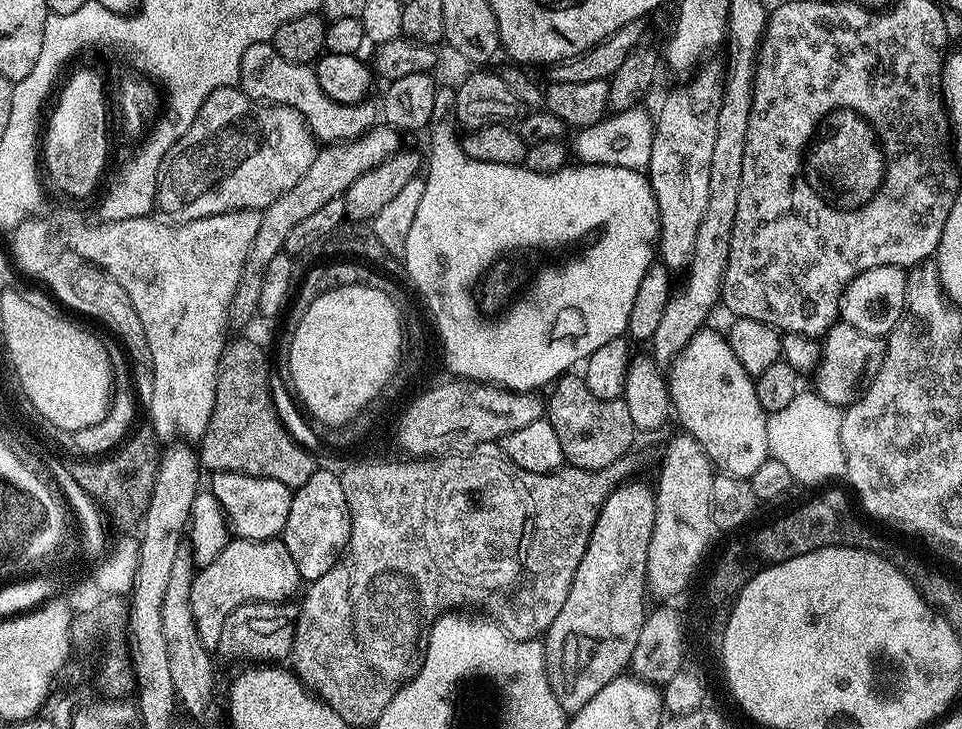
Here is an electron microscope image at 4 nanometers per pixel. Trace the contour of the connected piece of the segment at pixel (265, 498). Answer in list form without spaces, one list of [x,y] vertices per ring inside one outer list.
[[[212,472],[210,491],[224,509],[230,519],[231,529],[241,540],[271,540],[279,537],[286,526],[286,518],[290,518],[290,502],[293,489],[287,488],[282,482],[274,482],[274,478],[258,478],[247,476],[241,472]]]

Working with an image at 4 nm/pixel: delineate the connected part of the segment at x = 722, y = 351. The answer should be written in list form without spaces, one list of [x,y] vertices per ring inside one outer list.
[[[706,326],[697,331],[669,367],[668,391],[671,394],[673,413],[682,424],[681,429],[698,441],[717,469],[727,475],[748,480],[770,456],[767,437],[769,413],[758,400],[755,379],[738,362],[727,337],[721,331],[718,333],[710,329]]]

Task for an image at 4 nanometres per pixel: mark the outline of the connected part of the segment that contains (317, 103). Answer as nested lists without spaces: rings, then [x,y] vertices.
[[[271,43],[255,44],[242,54],[240,63],[240,91],[252,100],[259,100],[266,104],[281,104],[287,108],[298,110],[304,116],[313,135],[322,142],[339,142],[352,140],[361,136],[378,120],[378,108],[372,102],[362,104],[343,104],[334,102],[318,86],[315,67],[298,62],[290,62],[278,54],[278,50]]]

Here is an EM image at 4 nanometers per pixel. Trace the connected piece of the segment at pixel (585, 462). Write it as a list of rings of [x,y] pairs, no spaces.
[[[565,374],[560,377],[551,385],[550,391],[552,394],[548,394],[546,398],[546,419],[550,422],[550,426],[554,426],[554,434],[558,434],[558,442],[562,442],[562,450],[564,451],[564,459],[573,468],[584,468],[587,472],[597,472],[602,470],[606,466],[613,464],[618,458],[629,455],[630,449],[628,448],[632,444],[632,439],[638,436],[634,422],[630,422],[630,410],[626,410],[626,402],[621,398],[619,400],[607,400],[606,398],[594,398],[594,394],[590,394],[588,387],[584,385],[583,379],[576,374]]]

